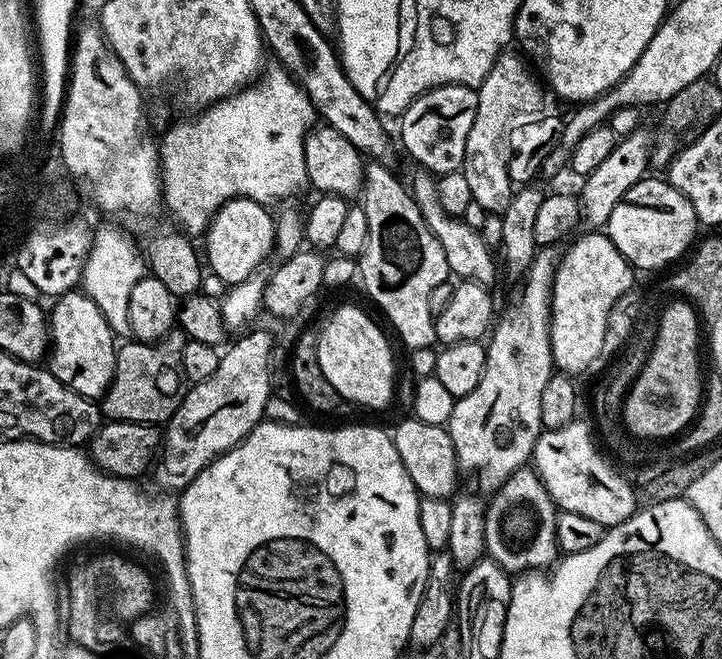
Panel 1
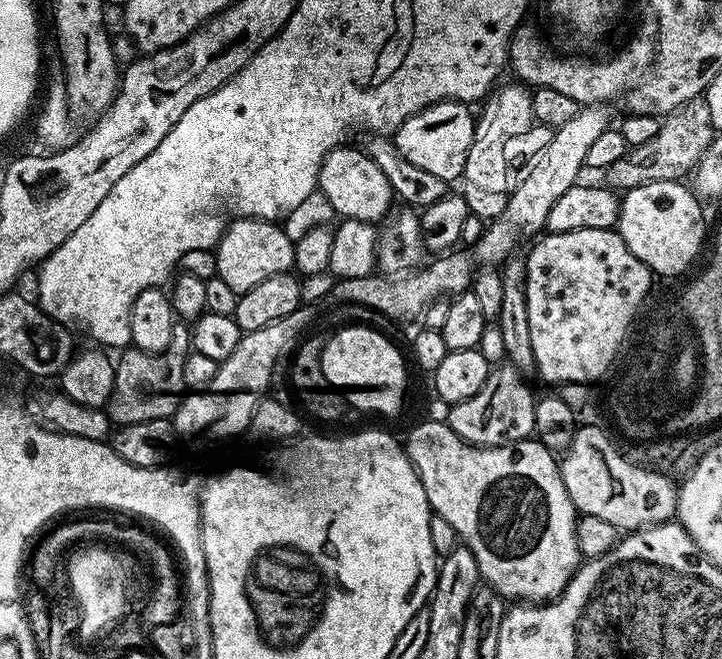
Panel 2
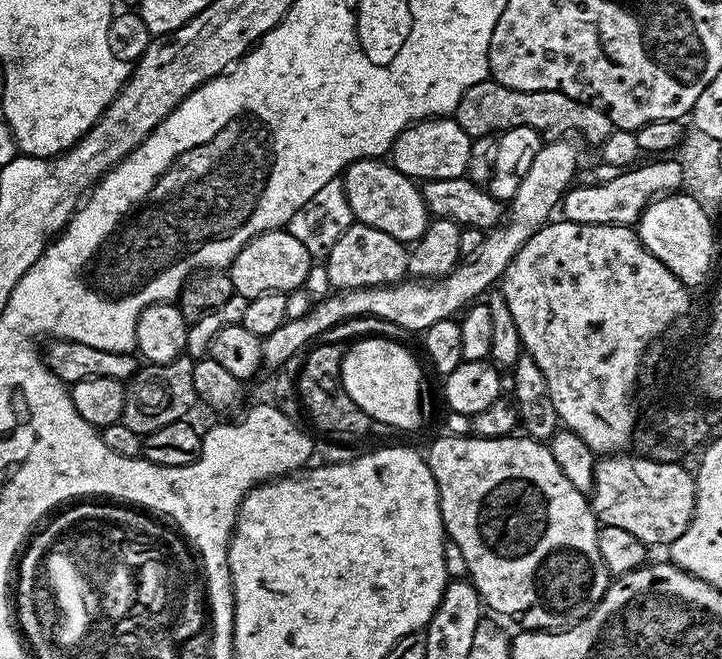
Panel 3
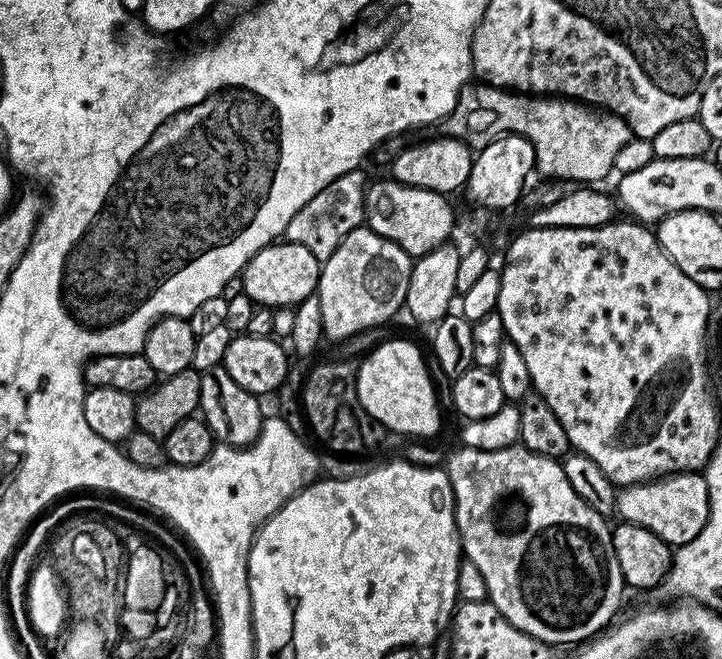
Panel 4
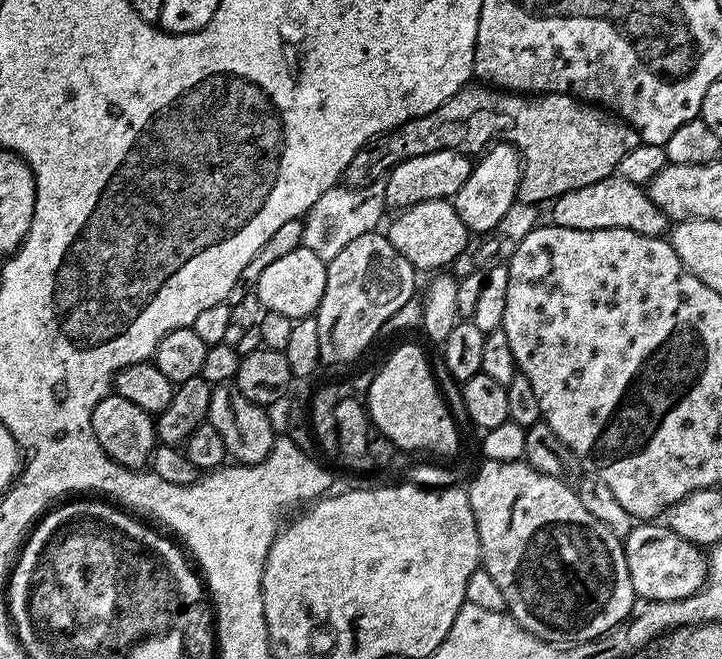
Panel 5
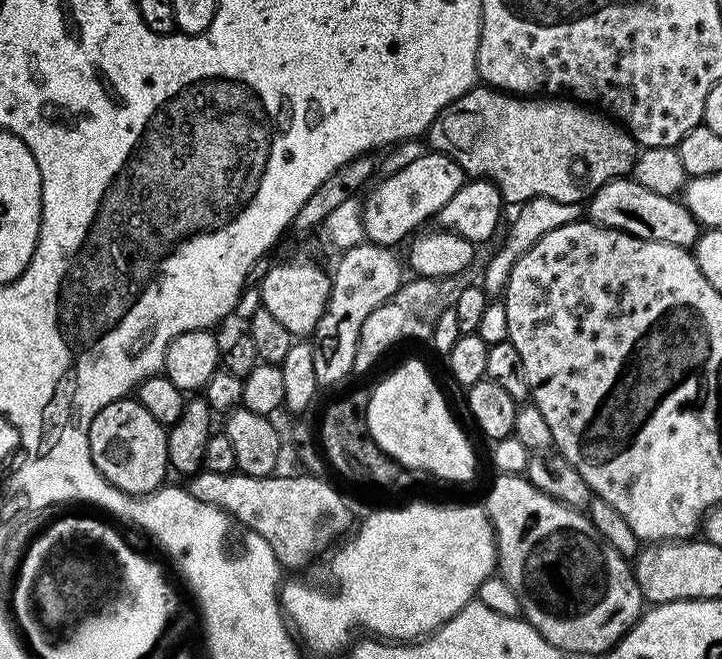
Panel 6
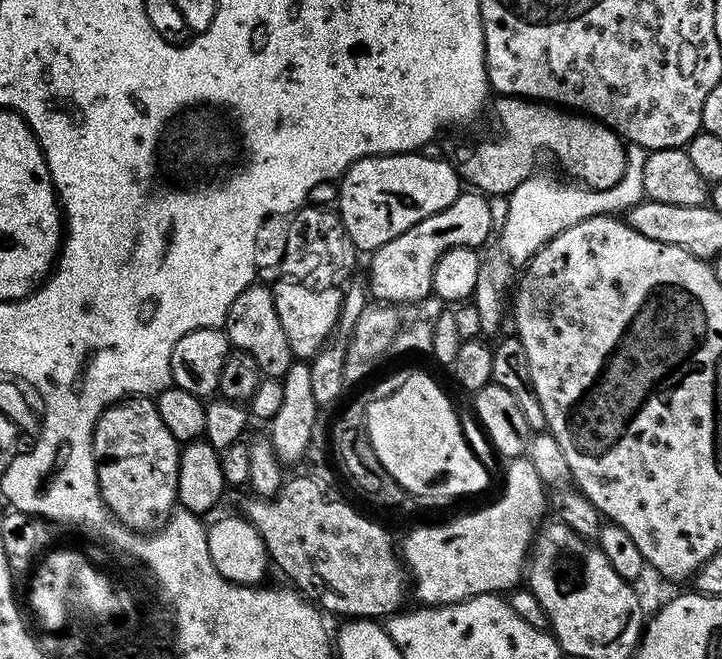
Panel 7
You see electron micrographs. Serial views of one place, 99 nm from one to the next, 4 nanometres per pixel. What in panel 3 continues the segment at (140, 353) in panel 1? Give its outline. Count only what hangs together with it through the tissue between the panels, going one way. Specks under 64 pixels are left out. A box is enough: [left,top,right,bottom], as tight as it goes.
[120,354,198,438]

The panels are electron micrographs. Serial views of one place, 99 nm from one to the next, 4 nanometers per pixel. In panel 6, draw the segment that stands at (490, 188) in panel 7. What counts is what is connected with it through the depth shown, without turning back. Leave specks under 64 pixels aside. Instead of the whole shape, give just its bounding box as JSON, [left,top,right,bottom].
[426,86,638,206]

